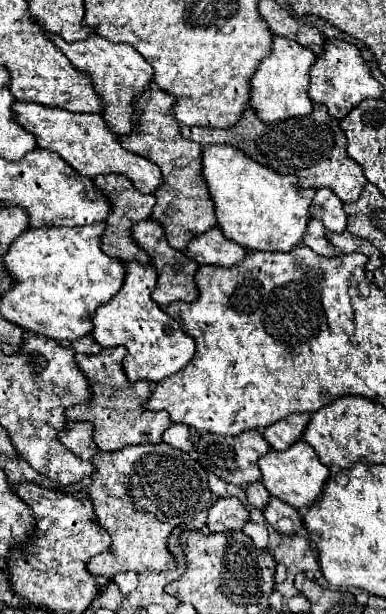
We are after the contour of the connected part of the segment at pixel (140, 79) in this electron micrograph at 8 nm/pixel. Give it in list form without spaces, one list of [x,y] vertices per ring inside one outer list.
[[[52,34],[50,38],[66,56],[68,60],[78,68],[84,70],[92,76],[94,88],[100,94],[102,102],[104,102],[104,120],[108,122],[108,126],[116,132],[116,134],[130,134],[134,130],[134,106],[136,106],[136,98],[140,98],[142,90],[150,88],[152,84],[152,66],[144,60],[144,56],[124,44],[124,42],[108,42],[106,38],[100,38],[98,34],[92,34],[90,38],[82,40],[82,42],[64,42],[64,38],[60,38],[58,34]]]

